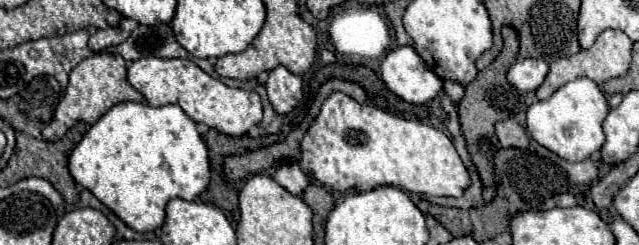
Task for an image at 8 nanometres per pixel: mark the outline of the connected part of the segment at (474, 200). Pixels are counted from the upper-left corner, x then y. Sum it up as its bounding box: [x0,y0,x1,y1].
[428,168,483,208]

